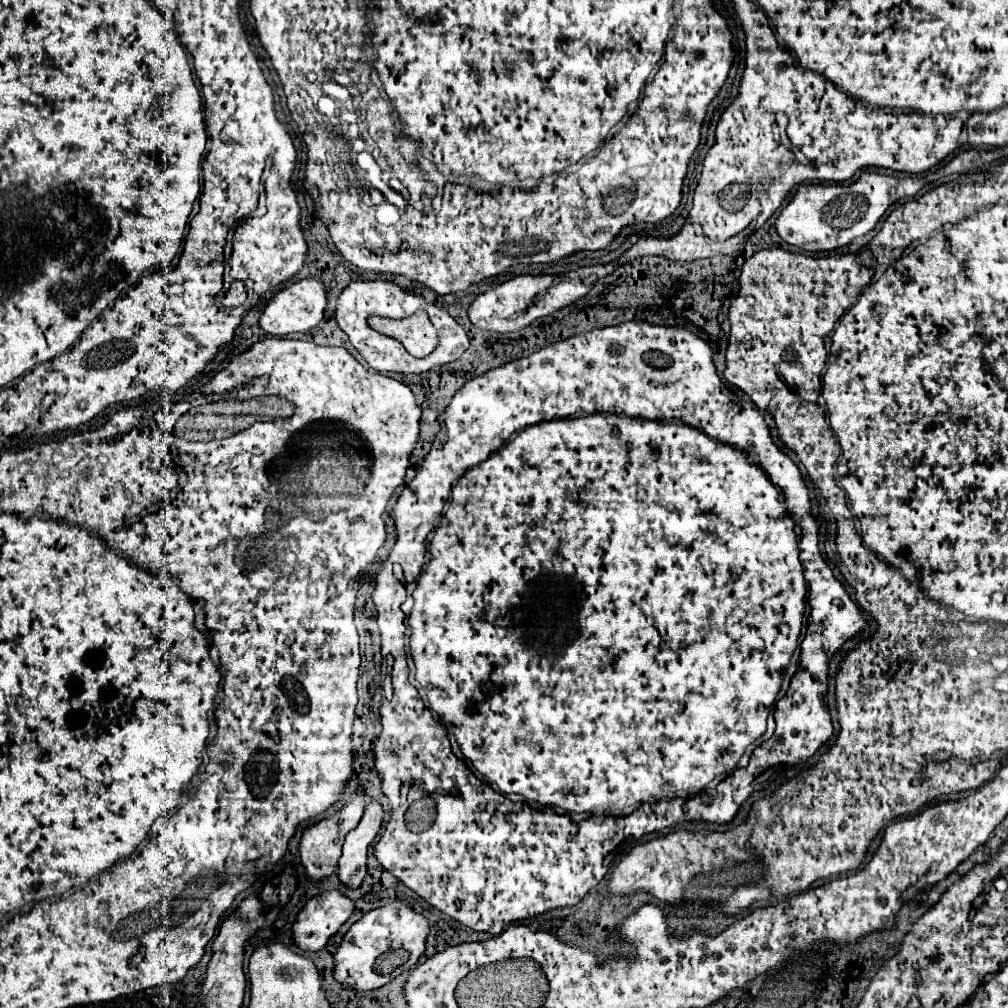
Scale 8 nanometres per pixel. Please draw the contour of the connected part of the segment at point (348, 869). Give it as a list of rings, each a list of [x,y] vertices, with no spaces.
[[[372,801],[362,815],[362,821],[356,829],[346,835],[344,851],[338,861],[338,879],[348,889],[358,889],[366,877],[366,853],[368,845],[374,841],[376,833],[382,825],[382,807],[380,803]]]

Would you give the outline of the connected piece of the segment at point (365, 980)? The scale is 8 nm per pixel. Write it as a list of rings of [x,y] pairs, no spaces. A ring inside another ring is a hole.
[[[392,901],[392,903],[384,905],[384,907],[378,907],[378,909],[370,911],[370,913],[366,913],[360,921],[356,921],[348,929],[348,933],[342,939],[342,943],[338,945],[338,951],[334,953],[332,975],[334,975],[334,979],[338,983],[342,983],[348,989],[374,991],[374,989],[390,983],[402,971],[408,971],[408,969],[412,969],[416,965],[420,955],[424,953],[428,931],[430,931],[430,923],[426,921],[426,917],[416,913],[416,911],[412,911],[402,901]],[[394,949],[406,949],[410,953],[408,961],[402,967],[398,967],[394,973],[386,975],[386,977],[384,975],[376,975],[372,971],[372,965],[378,959],[378,955],[382,955],[386,951],[394,951]]]

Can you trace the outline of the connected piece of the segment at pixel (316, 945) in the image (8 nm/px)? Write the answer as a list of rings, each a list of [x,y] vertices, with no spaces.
[[[338,891],[320,893],[298,913],[292,925],[292,943],[300,951],[324,949],[328,939],[342,927],[352,911],[354,901],[340,895]]]

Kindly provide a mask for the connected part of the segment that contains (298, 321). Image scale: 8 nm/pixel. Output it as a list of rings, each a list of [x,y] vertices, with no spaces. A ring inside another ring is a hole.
[[[302,279],[298,283],[288,285],[280,293],[276,293],[266,311],[262,313],[258,325],[262,331],[270,335],[290,335],[290,333],[306,333],[308,329],[316,327],[324,319],[324,309],[326,309],[326,289],[320,279]]]

